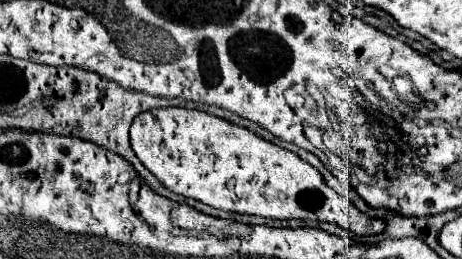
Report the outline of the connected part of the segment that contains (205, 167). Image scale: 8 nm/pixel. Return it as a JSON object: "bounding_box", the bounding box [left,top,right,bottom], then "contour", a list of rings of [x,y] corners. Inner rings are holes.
{"bounding_box":[131,107,351,223],"contour":[[[169,107],[143,113],[131,125],[131,147],[167,189],[215,209],[269,219],[337,223],[351,205],[327,187],[315,167],[291,151],[203,111]]]}

